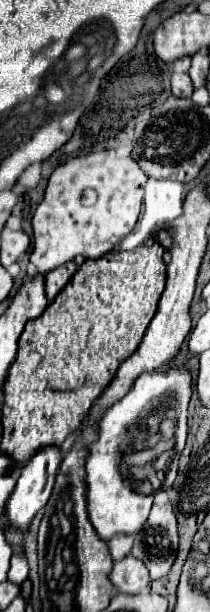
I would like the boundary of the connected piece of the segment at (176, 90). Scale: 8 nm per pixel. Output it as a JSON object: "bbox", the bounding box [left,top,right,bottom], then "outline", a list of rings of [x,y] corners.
{"bbox":[171,73,193,97],"outline":[[[173,73],[171,75],[171,93],[175,97],[191,97],[193,95],[193,85],[189,83],[187,73]]]}

